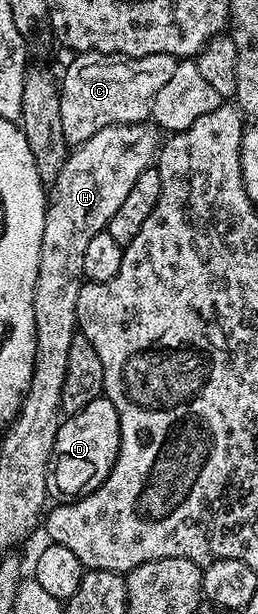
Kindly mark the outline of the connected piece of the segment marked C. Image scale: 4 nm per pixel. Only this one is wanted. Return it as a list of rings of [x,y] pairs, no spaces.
[[[84,51],[76,54],[75,59],[61,75],[59,96],[61,97],[61,130],[65,133],[65,141],[69,145],[78,145],[89,141],[93,133],[101,133],[109,125],[118,123],[141,123],[151,119],[153,97],[173,77],[176,56],[165,53],[153,53],[145,57],[128,59],[125,55],[106,55],[100,51]]]

